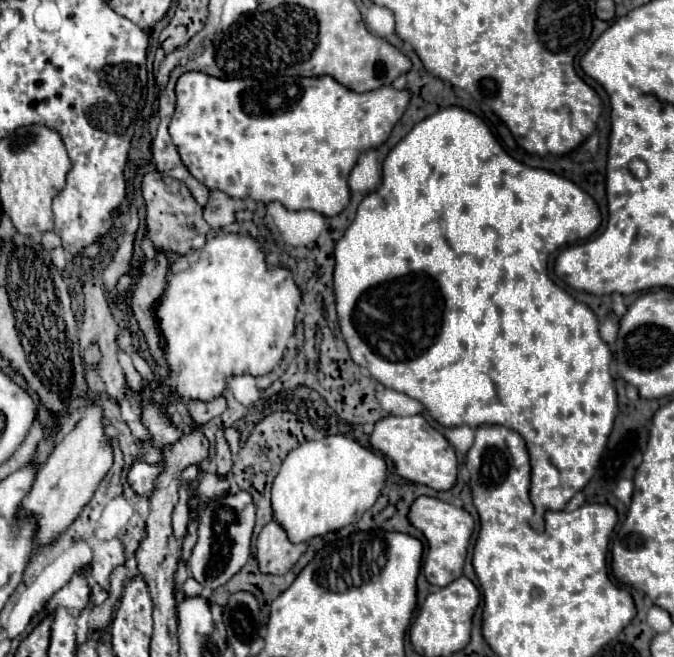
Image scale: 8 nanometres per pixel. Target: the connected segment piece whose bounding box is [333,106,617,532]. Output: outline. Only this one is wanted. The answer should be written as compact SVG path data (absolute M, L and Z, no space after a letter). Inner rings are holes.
M451 106L415 124L415 128L387 154L383 162L381 186L363 198L363 202L357 208L355 220L351 222L351 226L345 230L343 238L335 246L335 274L333 274L335 306L337 306L339 326L353 362L357 366L367 368L369 374L375 380L379 380L385 388L397 390L401 394L407 394L409 398L423 402L431 418L437 420L441 426L463 426L463 424L481 426L489 422L493 424L505 422L509 428L517 430L523 436L531 456L529 496L535 506L535 514L529 524L537 532L543 530L543 514L547 510L563 510L569 498L589 482L601 458L601 452L607 444L617 414L617 392L609 374L611 352L607 344L599 338L595 314L585 304L573 300L565 290L553 284L547 276L549 254L565 244L573 244L577 240L591 236L599 228L599 224L601 224L601 214L595 200L587 192L583 192L577 184L555 173L525 166L513 160L499 146L499 142L493 138L491 130L481 118L477 118L475 114L463 108ZM493 402L503 404L503 410L487 412L489 406L485 404L493 404Z

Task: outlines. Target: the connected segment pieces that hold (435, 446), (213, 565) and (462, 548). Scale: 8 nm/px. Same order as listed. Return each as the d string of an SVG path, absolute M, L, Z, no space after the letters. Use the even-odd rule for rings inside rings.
M385 416L381 418L371 436L369 444L393 460L395 472L411 482L425 484L433 490L449 490L457 480L457 458L449 442L427 424L423 416Z
M235 492L235 494L223 494L219 498L213 498L207 502L207 506L199 512L199 540L191 552L189 558L189 570L191 576L211 590L223 586L243 564L249 560L249 548L251 548L251 534L255 526L255 504L251 500L251 492Z
M419 496L411 504L407 518L427 538L429 550L427 550L427 556L423 562L423 572L425 572L427 582L433 586L447 586L449 582L459 578L463 572L467 546L469 546L473 526L475 526L473 518L463 508L457 508L453 504L447 504L437 498L429 498L429 496Z

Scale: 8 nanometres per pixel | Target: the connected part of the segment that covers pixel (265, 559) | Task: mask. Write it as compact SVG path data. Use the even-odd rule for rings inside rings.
M271 520L257 538L257 562L263 574L283 576L307 550L307 544L291 544L285 530Z

